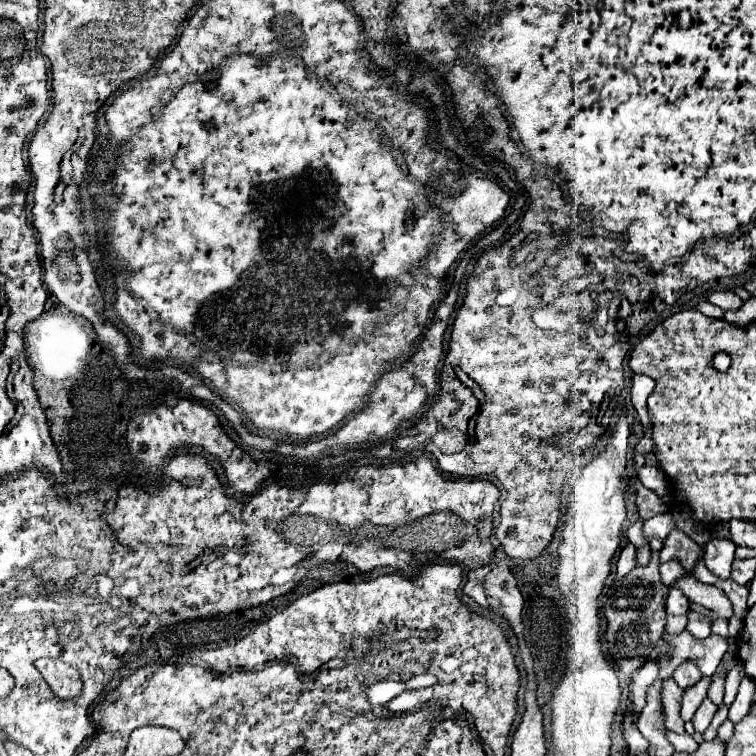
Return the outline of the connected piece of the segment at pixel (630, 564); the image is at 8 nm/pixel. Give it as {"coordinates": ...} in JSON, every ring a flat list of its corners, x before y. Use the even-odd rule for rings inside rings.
{"coordinates":[[628,542,622,550,620,550,620,554,618,554,618,560,616,560,616,578,622,578,622,576,626,576,634,566,636,566,636,550,634,550,634,546]]}

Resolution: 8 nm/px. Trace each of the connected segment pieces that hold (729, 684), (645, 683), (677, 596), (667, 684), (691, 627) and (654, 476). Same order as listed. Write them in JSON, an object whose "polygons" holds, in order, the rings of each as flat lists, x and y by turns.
{"polygons":[[[736,662,734,664,734,668,728,672,728,676,726,676,726,698,724,698,724,704,732,704,732,700,734,700,734,696,736,696,736,690,738,690,738,686,740,686,740,682,742,682,742,678,746,676,744,674,744,666,740,666,742,662]],[[648,660,632,678,628,690,630,690,630,696,628,696,628,702,632,702,632,710,636,714,636,718,640,716,640,710,644,708,646,704,646,692,648,688,656,682,656,676,658,676,660,668,658,668,658,662,656,660]],[[670,590,668,598,666,598,666,612,668,614,686,614,690,608,688,598,680,592,680,590]],[[674,678,664,680,662,684,662,702,664,702,664,724,668,730,684,734,684,720,680,718,680,698,682,688,674,682]],[[690,610,690,612,688,612,688,626,686,626,686,630,688,630,694,638,698,638,698,640,708,638,708,636,710,636,710,620,708,620,706,616]],[[640,468,640,472,638,472,638,478,640,478,640,482,646,486,646,488,650,488,652,492,656,492,660,498,664,496,664,494,668,494,668,490,670,490,670,486,666,486,668,484,668,480,666,480,666,476,664,476,664,472,660,470,660,468]]]}

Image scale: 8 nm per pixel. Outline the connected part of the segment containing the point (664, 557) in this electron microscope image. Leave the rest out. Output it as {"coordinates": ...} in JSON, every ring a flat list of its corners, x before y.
{"coordinates":[[678,528,670,532,666,544,660,550,660,560,662,562,668,562,672,558,678,558,688,568,690,574,692,574,692,568,694,568,696,558,700,558,700,556,702,556,702,552,696,546,696,542,688,534,684,534,682,530,678,530]]}

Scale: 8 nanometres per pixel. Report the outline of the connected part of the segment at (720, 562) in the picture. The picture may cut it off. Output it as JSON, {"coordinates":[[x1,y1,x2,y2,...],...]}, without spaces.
{"coordinates":[[712,536,710,542,706,542,704,548,706,548,704,550,704,564,706,564,706,568,712,574,716,574,718,578,730,578,736,546,728,538]]}

